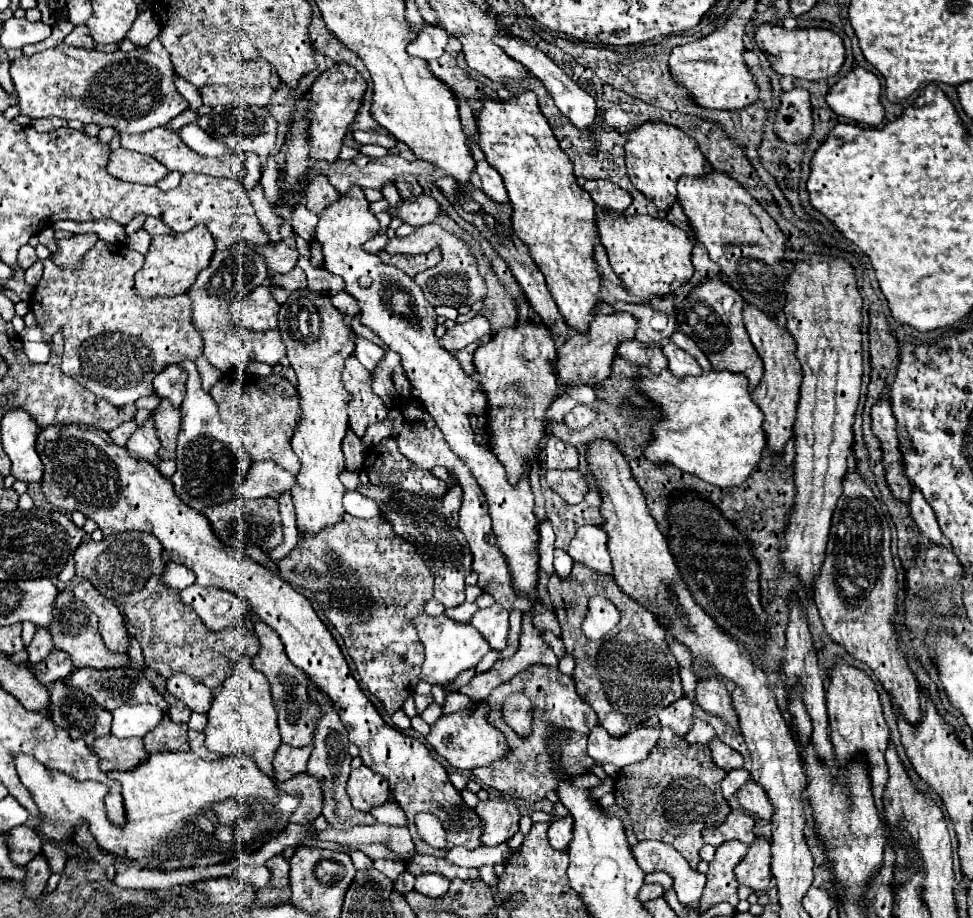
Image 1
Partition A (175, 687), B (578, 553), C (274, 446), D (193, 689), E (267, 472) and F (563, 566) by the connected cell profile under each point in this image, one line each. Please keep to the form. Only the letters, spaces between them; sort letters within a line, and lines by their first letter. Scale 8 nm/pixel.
A D
B
C
E
F

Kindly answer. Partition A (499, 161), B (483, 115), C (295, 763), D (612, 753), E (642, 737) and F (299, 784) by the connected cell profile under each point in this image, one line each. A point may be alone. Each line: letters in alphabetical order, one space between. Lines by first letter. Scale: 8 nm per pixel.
A B
C
D E
F

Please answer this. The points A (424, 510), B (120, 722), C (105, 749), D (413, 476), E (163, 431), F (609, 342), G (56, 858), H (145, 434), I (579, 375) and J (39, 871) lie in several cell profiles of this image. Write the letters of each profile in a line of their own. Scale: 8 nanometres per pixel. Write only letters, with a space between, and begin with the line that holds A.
A
B
C
D
E
F I
G
H
J

